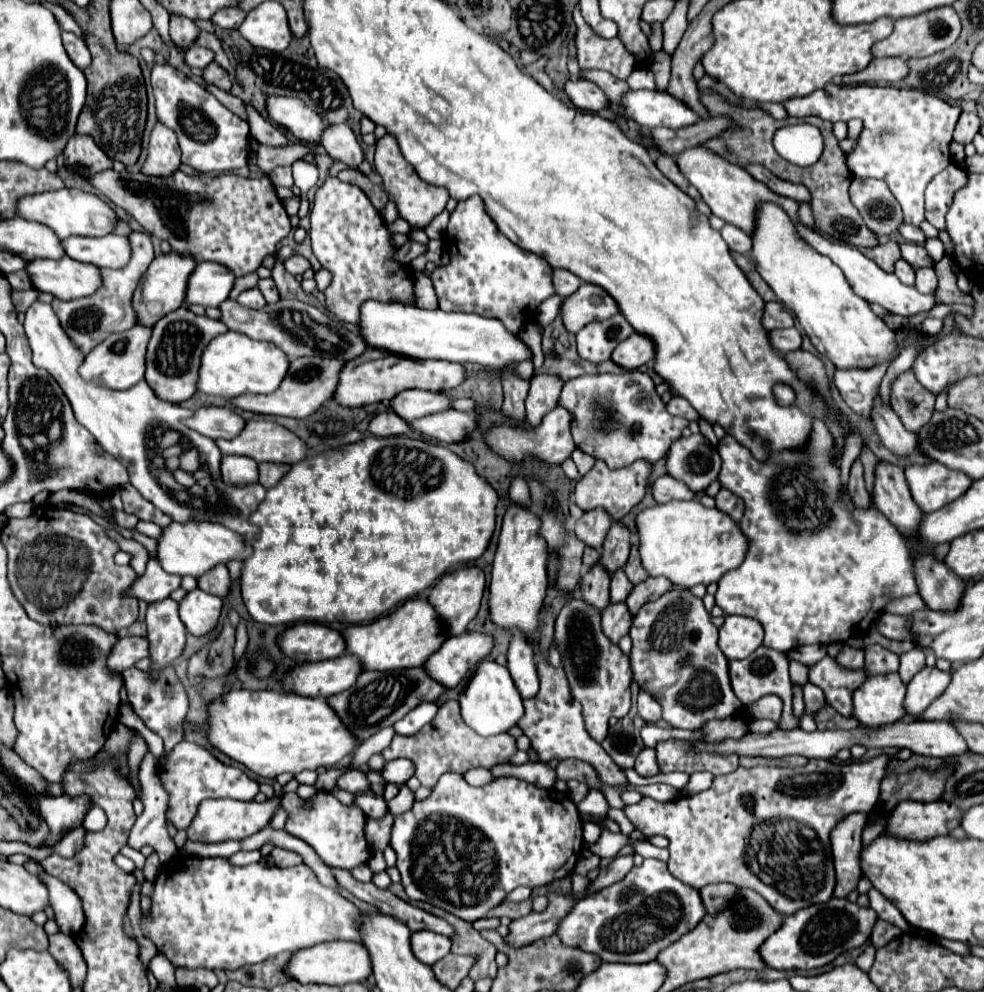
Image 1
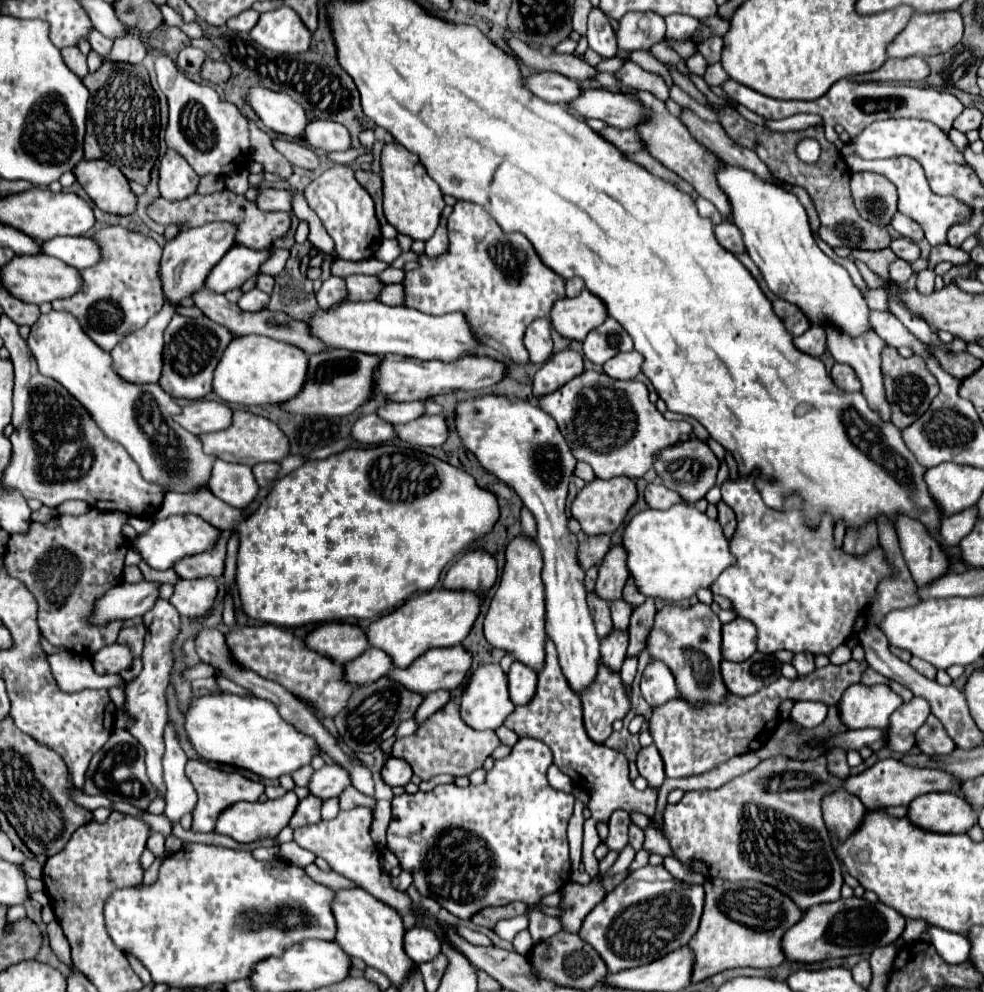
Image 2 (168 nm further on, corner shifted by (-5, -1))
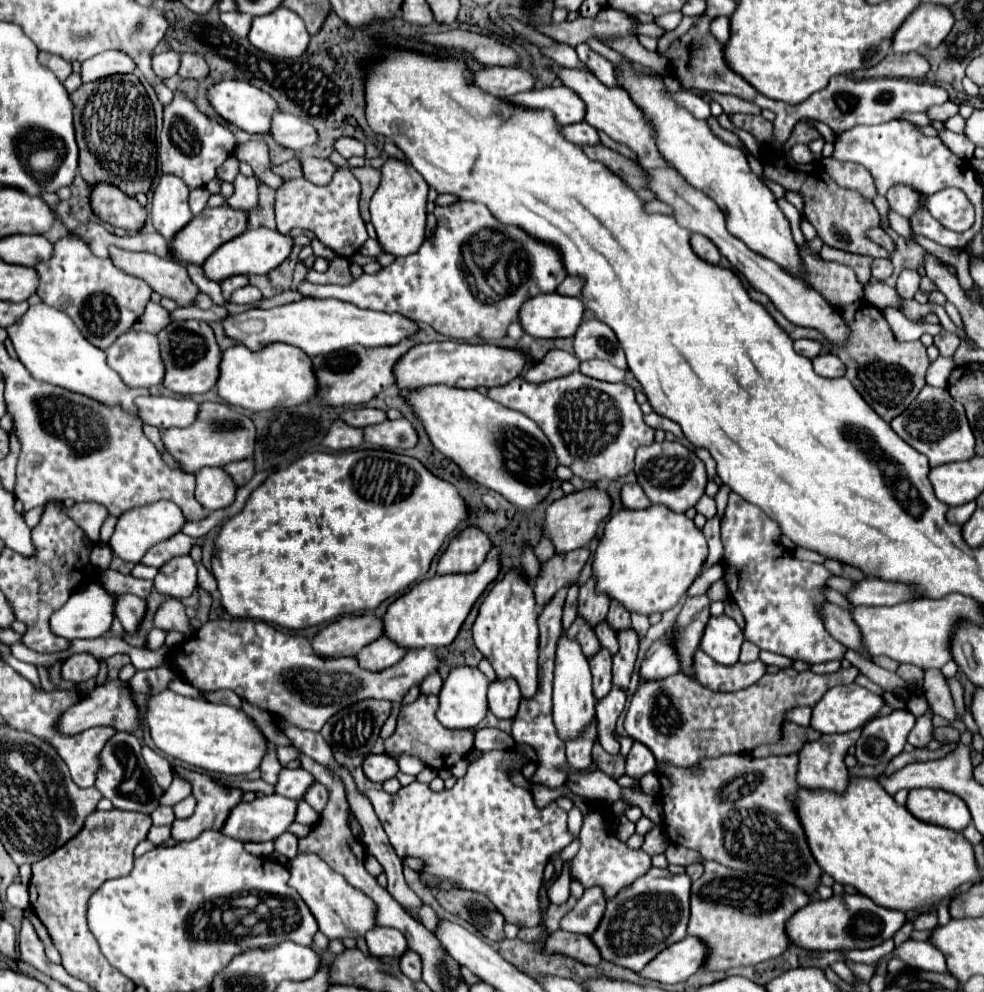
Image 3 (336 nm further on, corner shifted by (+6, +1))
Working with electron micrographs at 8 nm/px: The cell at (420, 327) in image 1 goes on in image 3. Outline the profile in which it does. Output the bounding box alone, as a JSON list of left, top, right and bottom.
[223,298,421,356]

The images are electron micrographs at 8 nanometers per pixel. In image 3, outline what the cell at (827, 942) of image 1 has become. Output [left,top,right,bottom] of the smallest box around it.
[787,894,905,952]

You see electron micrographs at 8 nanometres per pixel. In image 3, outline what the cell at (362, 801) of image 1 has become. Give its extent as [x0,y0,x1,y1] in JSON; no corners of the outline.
[305,782,329,812]

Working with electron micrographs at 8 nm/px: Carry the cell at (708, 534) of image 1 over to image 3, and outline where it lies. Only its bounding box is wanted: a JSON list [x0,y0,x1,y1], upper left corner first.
[593,506,707,614]

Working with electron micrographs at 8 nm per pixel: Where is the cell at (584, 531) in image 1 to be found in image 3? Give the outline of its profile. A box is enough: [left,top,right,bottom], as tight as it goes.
[533,548,589,606]

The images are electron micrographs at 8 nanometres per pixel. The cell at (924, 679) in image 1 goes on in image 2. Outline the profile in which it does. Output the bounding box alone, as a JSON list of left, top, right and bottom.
[886,698,930,754]

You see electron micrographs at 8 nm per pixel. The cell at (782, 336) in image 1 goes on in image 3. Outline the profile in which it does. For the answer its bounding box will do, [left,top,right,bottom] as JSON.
[795,340,821,358]

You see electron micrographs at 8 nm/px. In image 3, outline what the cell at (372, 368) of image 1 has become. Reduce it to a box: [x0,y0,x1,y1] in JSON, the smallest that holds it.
[395,342,525,392]

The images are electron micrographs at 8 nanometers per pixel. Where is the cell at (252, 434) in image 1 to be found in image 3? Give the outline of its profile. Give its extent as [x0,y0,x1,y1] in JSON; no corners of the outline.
[161,402,257,474]

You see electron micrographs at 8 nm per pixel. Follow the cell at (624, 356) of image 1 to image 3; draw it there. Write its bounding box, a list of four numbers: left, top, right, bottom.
[579,358,625,382]

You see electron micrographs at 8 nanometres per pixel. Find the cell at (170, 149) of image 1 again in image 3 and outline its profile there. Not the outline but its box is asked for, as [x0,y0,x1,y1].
[151,174,189,240]

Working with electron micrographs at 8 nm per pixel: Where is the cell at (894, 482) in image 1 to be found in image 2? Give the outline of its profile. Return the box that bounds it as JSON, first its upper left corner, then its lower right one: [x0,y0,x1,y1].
[896,516,950,586]

